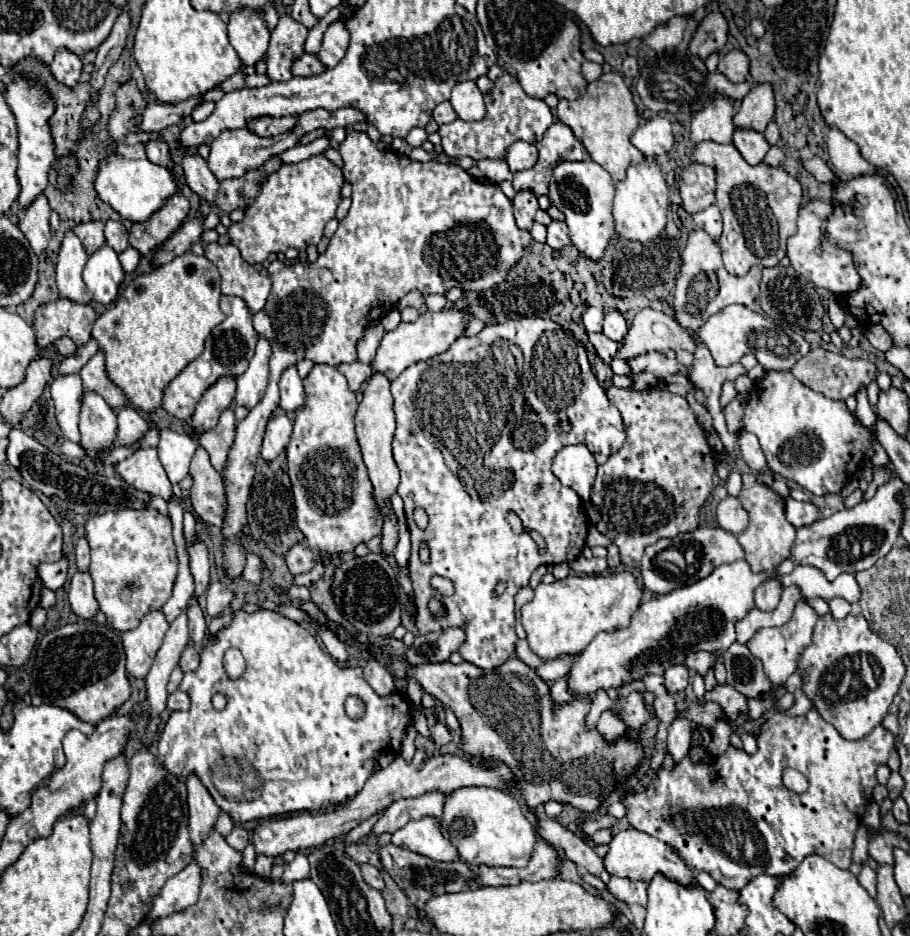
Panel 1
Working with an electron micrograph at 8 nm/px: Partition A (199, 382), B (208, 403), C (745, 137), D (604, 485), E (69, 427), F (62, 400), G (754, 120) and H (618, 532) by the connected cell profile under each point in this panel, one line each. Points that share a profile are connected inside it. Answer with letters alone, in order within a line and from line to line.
A
B
C
D H
E F
G

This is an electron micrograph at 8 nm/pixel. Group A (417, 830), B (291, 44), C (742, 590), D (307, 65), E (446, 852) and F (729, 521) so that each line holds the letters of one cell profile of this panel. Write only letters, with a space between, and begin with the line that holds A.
A E
B
C
D
F

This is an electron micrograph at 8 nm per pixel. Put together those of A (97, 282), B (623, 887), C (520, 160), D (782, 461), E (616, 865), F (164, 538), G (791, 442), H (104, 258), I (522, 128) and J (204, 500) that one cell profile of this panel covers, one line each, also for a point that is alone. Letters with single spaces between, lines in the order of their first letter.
A H
B
C
D G
E
F
I
J

